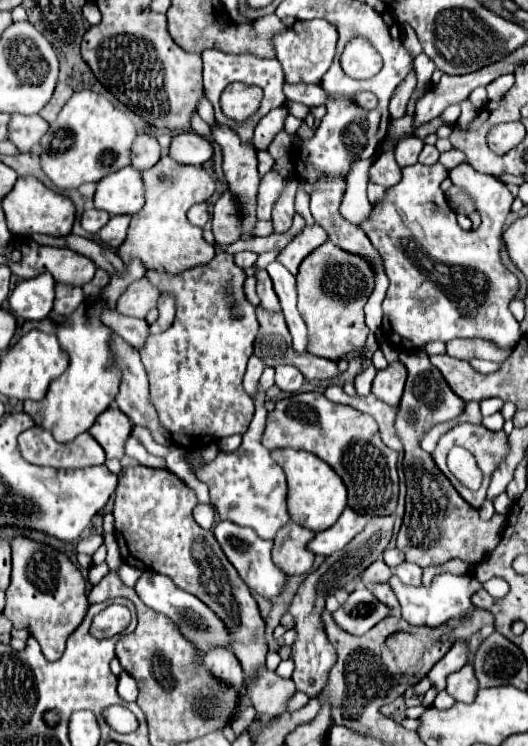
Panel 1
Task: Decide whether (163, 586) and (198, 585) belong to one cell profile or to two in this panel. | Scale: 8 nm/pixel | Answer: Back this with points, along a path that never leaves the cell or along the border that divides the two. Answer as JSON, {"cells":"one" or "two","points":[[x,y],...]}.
{"cells":"two","points":[[143,571],[153,570],[154,572],[169,576],[178,585],[178,588],[193,594],[204,602],[224,623],[226,630],[228,630],[229,647]]}

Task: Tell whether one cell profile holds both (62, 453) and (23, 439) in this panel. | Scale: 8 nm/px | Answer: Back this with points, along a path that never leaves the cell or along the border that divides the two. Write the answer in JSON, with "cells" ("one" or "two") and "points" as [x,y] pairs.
{"cells":"one","points":[[55,446],[37,438]]}

